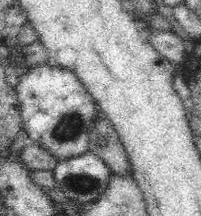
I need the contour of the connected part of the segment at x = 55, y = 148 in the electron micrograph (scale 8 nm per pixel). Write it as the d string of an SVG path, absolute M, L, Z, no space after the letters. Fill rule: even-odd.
M41 63L19 77L16 94L20 101L21 125L34 145L48 149L57 161L89 153L89 128L101 109L75 73Z

